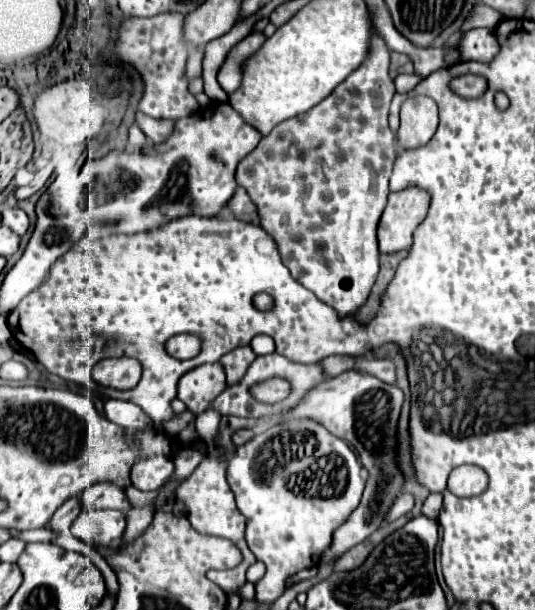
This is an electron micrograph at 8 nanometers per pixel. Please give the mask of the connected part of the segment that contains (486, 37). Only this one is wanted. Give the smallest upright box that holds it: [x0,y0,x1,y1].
[460,28,498,62]

